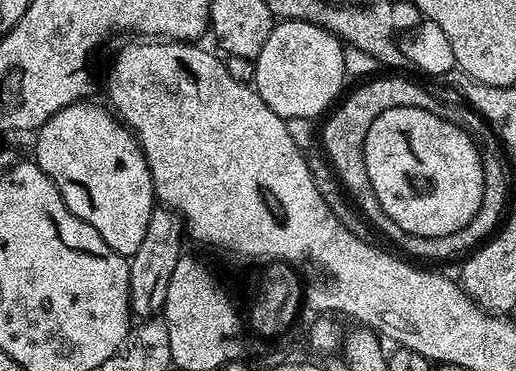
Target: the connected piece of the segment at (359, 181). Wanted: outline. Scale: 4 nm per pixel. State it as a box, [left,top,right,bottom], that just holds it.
[319,79,387,228]

